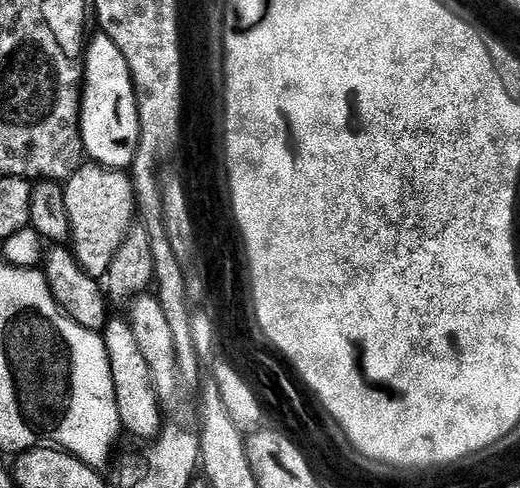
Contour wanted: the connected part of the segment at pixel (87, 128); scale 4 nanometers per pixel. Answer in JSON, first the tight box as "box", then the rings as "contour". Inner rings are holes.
{"box":[79,33,141,169],"contour":[[[101,33],[98,39],[88,44],[83,55],[83,98],[81,101],[81,115],[79,118],[79,143],[90,155],[94,164],[108,167],[110,169],[125,169],[130,166],[129,158],[125,156],[128,151],[137,148],[137,142],[141,134],[139,133],[139,121],[122,117],[135,104],[137,98],[133,92],[133,78],[129,72],[127,61],[123,61],[123,53],[119,53],[117,43],[110,36]]]}

